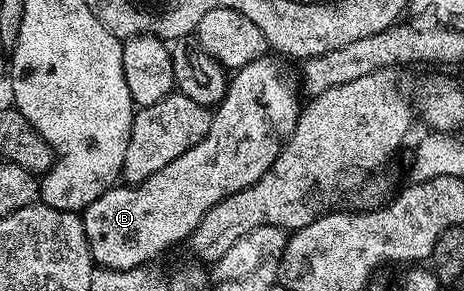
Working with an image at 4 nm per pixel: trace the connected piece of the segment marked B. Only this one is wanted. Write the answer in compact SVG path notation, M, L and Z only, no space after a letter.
M267 54L237 69L229 77L226 97L213 109L208 134L200 138L192 150L184 150L180 158L172 158L168 166L160 166L160 170L156 170L156 174L144 182L109 188L83 209L81 218L84 230L92 259L99 267L126 271L147 265L150 259L172 244L185 241L199 225L201 218L204 218L204 214L216 206L216 202L224 202L224 198L252 186L252 182L256 182L260 174L272 166L272 162L276 162L286 139L296 126L300 111L300 92L295 77L293 80L281 63L281 59Z

